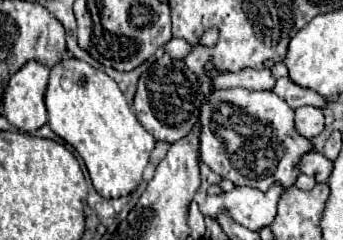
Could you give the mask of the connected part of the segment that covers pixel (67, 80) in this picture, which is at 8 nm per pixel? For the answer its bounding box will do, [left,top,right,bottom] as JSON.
[45,59,155,199]

